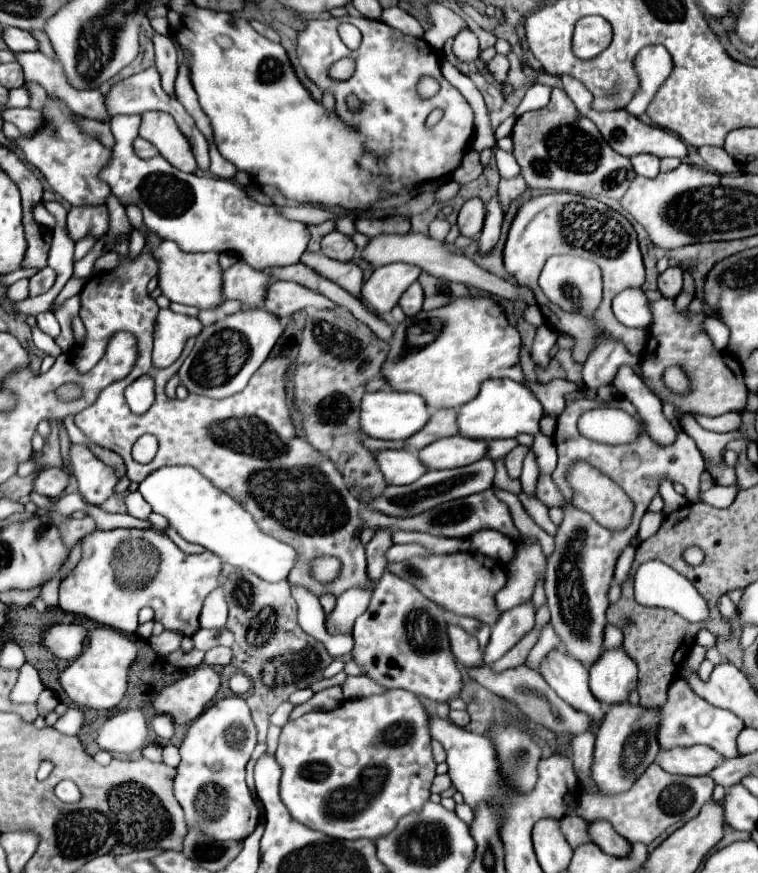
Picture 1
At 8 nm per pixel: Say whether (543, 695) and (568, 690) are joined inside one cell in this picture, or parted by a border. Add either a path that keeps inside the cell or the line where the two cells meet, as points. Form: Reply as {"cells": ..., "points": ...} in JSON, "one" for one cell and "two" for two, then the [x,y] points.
{"cells":"two","points":[[539,670],[544,676],[546,683],[552,687],[558,694],[558,697],[561,697],[576,711],[585,713],[592,720],[590,731]]}

